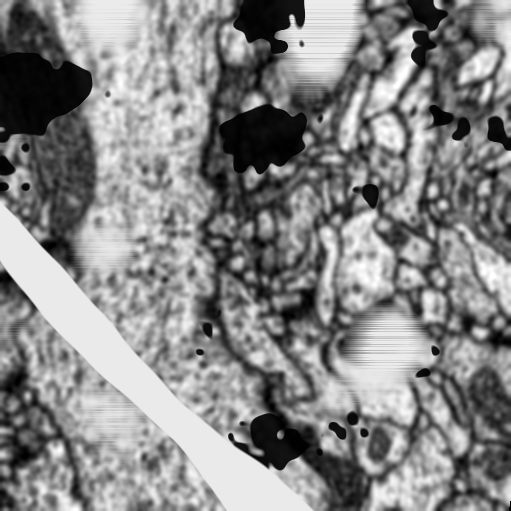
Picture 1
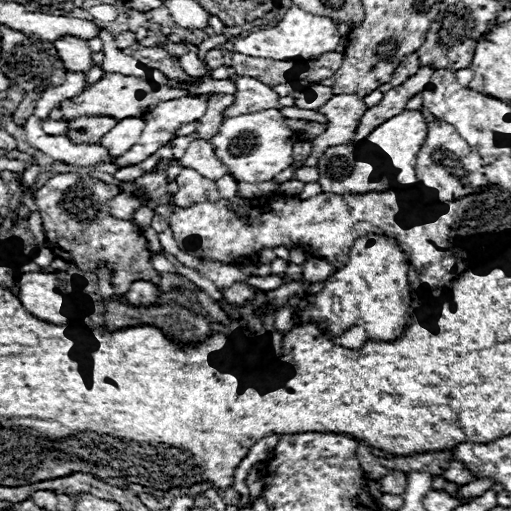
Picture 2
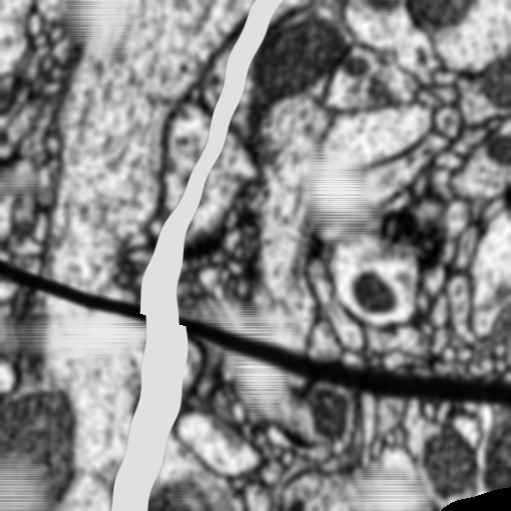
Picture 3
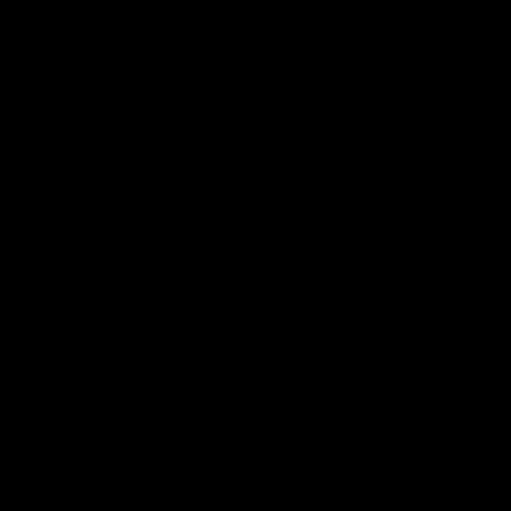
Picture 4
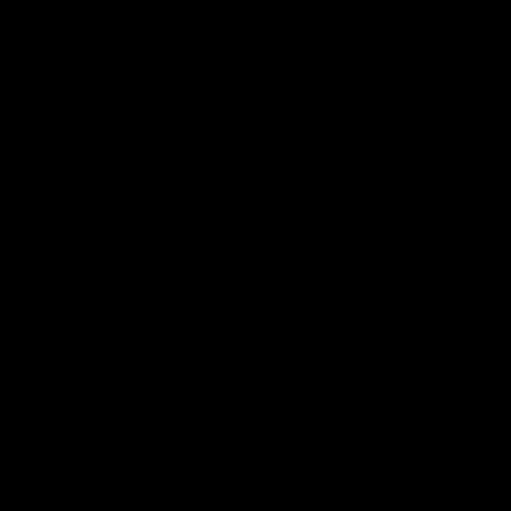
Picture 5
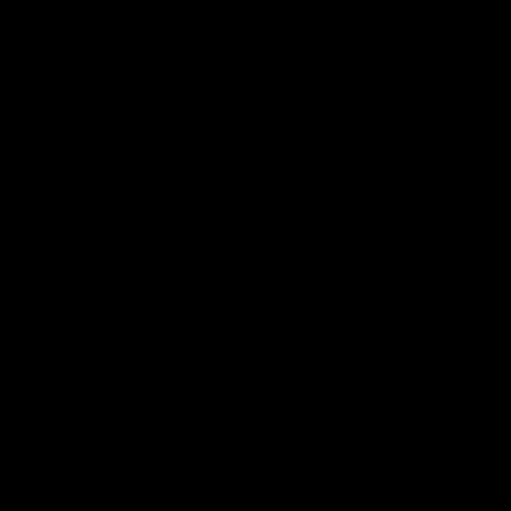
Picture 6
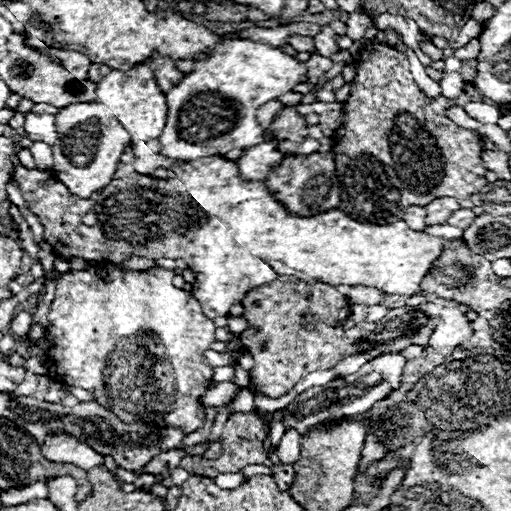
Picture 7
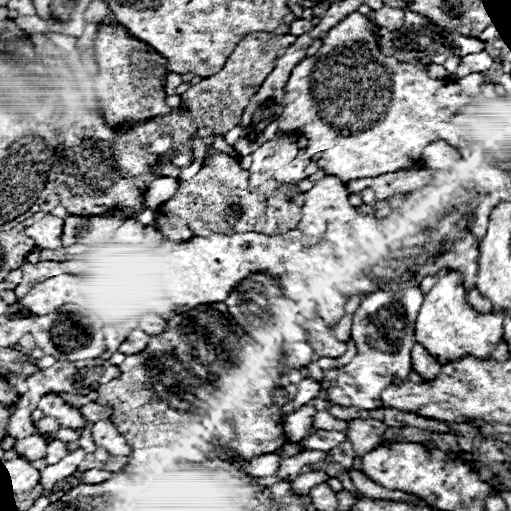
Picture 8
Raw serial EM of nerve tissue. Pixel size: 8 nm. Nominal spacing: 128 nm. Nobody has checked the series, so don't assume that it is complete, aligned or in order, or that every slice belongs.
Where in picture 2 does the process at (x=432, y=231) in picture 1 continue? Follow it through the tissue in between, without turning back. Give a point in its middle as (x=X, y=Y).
(x=114, y=61)

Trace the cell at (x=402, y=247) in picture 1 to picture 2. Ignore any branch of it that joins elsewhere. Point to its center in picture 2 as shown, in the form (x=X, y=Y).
(x=253, y=96)

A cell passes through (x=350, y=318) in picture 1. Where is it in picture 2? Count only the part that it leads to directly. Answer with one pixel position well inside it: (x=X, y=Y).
(x=344, y=111)

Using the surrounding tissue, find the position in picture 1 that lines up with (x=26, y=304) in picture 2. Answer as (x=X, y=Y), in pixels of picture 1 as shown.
(x=223, y=28)

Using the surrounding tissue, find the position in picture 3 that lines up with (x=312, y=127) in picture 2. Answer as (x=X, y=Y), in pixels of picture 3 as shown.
(x=403, y=224)

